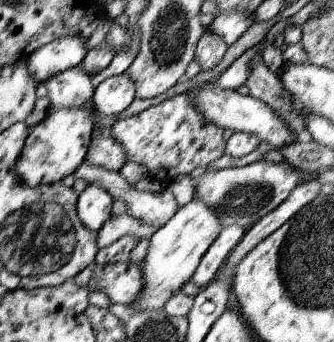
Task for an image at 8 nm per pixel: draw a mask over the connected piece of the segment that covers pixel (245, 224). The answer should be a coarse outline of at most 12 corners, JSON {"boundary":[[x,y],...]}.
{"boundary":[[262,160],[204,175],[193,198],[247,231],[288,198],[300,172]]}

